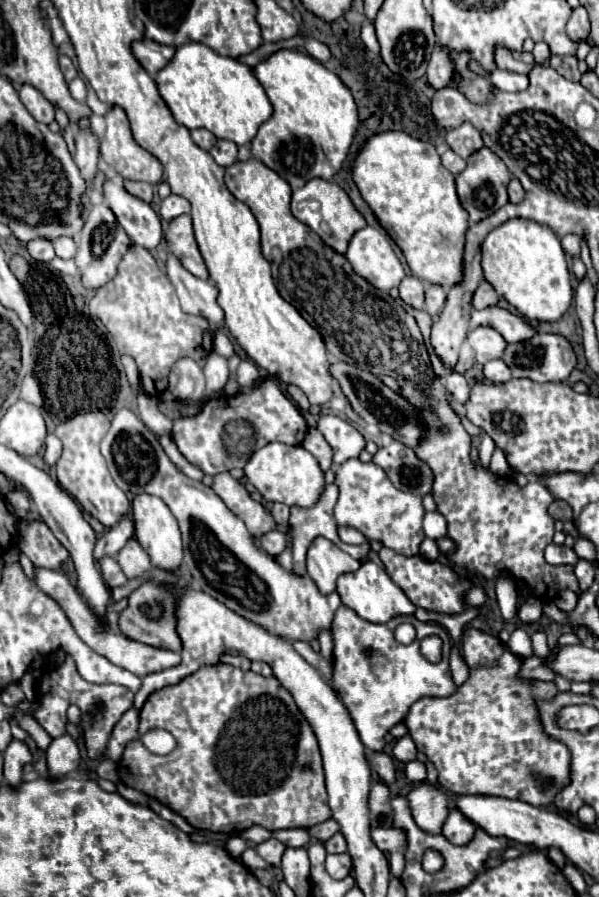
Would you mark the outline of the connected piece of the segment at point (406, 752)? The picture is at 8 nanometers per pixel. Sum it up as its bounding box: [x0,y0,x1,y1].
[393,736,417,762]

